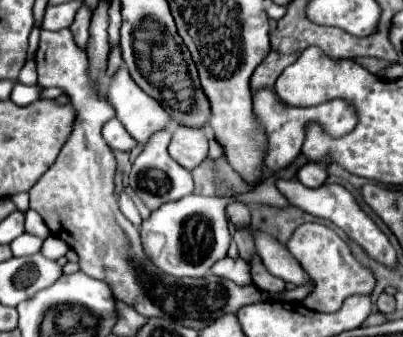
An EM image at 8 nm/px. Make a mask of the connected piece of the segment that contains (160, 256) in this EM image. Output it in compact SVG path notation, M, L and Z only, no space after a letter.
M189 194L181 200L165 202L159 210L151 212L141 226L141 240L153 264L175 278L205 276L217 260L227 256L227 246L231 244L225 204L227 198L223 196Z

